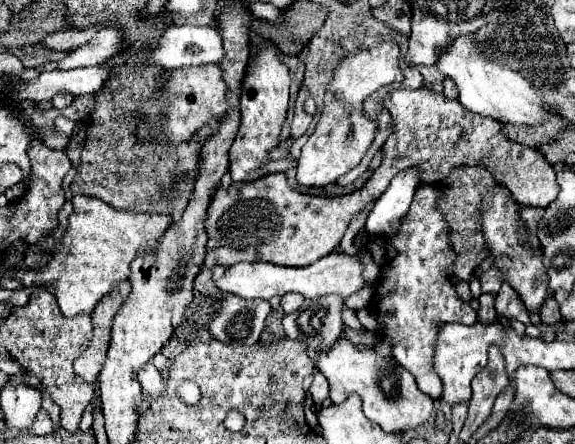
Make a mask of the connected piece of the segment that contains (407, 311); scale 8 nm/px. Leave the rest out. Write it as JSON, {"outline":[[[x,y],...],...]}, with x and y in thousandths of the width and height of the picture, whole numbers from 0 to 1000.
{"outline":[[[730,417],[692,529],[675,543],[661,534],[664,556],[671,556],[678,574],[678,592],[671,592],[671,606],[664,601],[661,642],[654,637],[654,664],[643,682],[647,709],[664,723],[664,750],[682,764],[685,809],[720,845],[727,876],[751,899],[769,890],[769,858],[755,840],[755,786],[765,732],[821,732],[831,723],[828,700],[793,664],[790,642],[772,615],[793,574],[779,547],[779,507],[758,475],[758,435],[755,417]]]}

